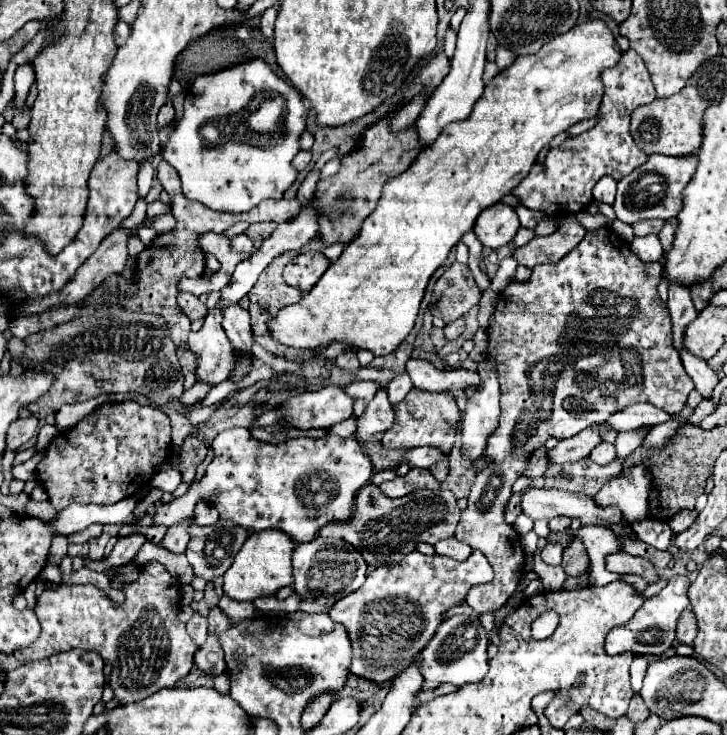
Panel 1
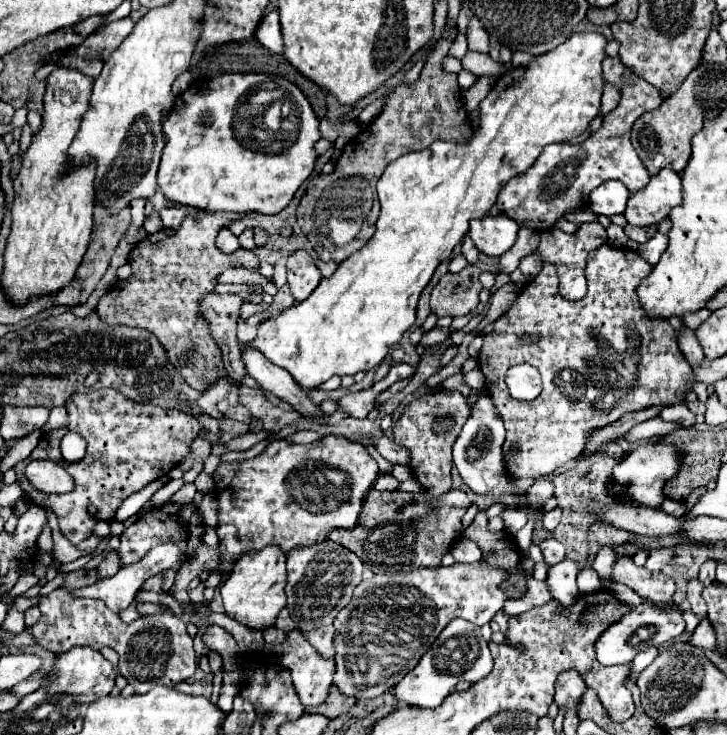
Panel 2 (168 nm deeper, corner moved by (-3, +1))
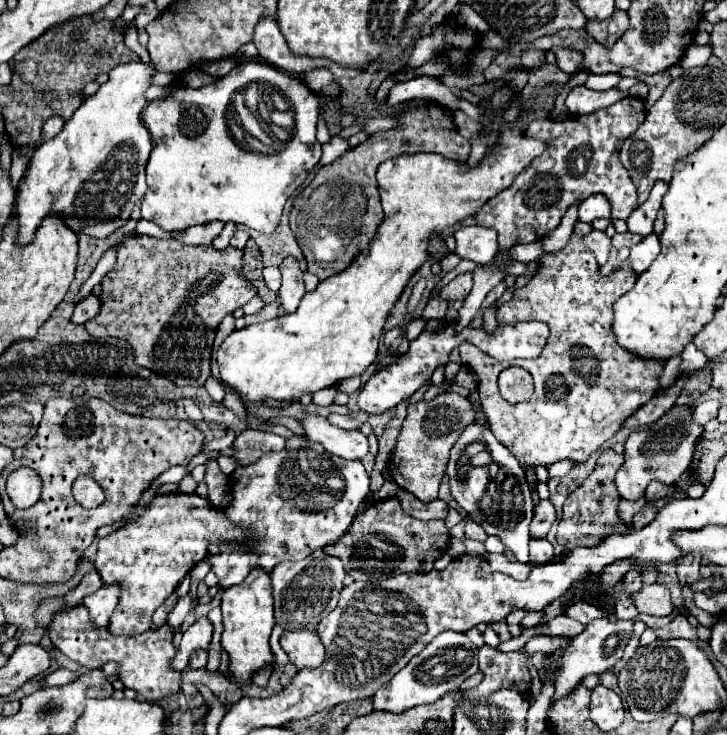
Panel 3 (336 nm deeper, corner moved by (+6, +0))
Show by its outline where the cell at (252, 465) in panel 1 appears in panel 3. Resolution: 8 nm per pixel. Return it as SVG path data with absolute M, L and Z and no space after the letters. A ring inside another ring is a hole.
M293 436L287 440L285 448L281 452L267 452L257 462L249 466L239 466L231 476L231 504L223 508L227 520L235 526L239 526L245 534L249 528L257 534L257 540L249 544L249 538L245 536L243 542L219 542L219 554L209 554L207 560L211 564L211 570L219 578L221 588L229 588L233 584L239 584L247 578L249 570L253 566L261 566L267 572L273 570L283 560L301 560L309 554L313 554L317 548L327 546L329 542L337 542L351 526L357 510L361 508L367 492L369 492L369 474L365 472L365 466L359 460L345 460L339 456L329 454L321 444L303 440L303 436Z

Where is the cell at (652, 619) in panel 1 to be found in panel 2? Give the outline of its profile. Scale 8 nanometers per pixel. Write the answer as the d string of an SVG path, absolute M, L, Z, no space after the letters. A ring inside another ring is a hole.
M644 601L642 605L634 607L630 613L626 613L622 619L612 623L602 637L596 641L596 659L600 665L624 665L630 663L640 651L648 647L660 647L666 641L678 637L684 631L684 619L682 613L676 609L656 609L650 601Z

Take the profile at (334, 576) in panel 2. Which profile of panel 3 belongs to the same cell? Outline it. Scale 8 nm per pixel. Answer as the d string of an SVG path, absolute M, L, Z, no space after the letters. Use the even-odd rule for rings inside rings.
M323 550L309 554L299 562L281 562L271 570L273 598L275 598L275 622L283 630L315 630L317 624L337 606L345 568L341 558L329 556Z

